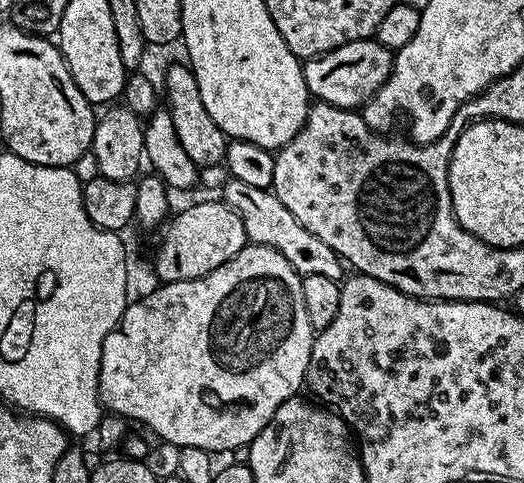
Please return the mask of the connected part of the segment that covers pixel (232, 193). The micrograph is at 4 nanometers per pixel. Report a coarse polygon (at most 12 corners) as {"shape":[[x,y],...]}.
{"shape":[[230,178],[220,196],[249,243],[280,250],[301,277],[343,279],[344,261],[273,191]]}

